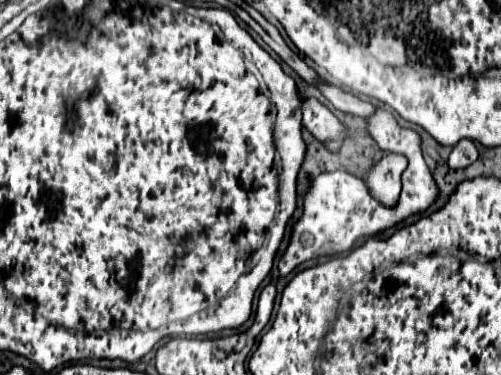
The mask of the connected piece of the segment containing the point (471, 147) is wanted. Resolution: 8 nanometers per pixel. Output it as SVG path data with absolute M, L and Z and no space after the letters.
M460 141L450 153L450 167L468 167L478 159L478 149L472 141Z

